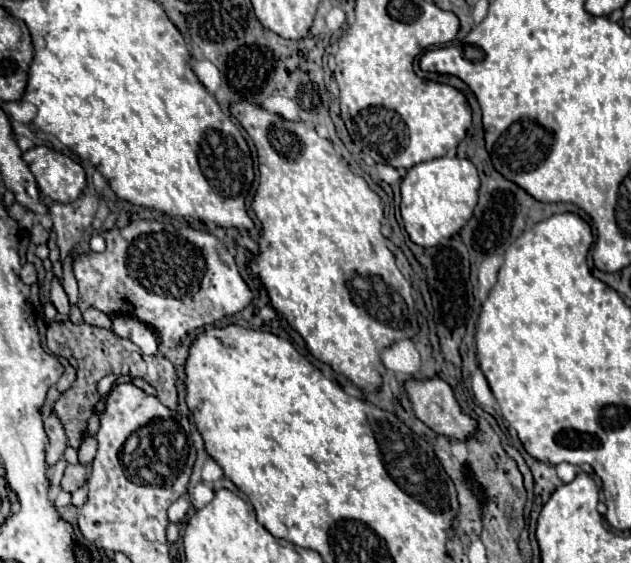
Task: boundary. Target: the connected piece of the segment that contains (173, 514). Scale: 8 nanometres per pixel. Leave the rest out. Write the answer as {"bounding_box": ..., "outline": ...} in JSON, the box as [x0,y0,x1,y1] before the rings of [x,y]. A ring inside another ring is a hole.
{"bounding_box":[168,496,190,522],"outline":[[[188,496],[178,498],[178,500],[168,508],[168,518],[170,518],[170,522],[182,522],[182,520],[186,518],[188,510],[190,510],[190,500],[188,500]]]}

